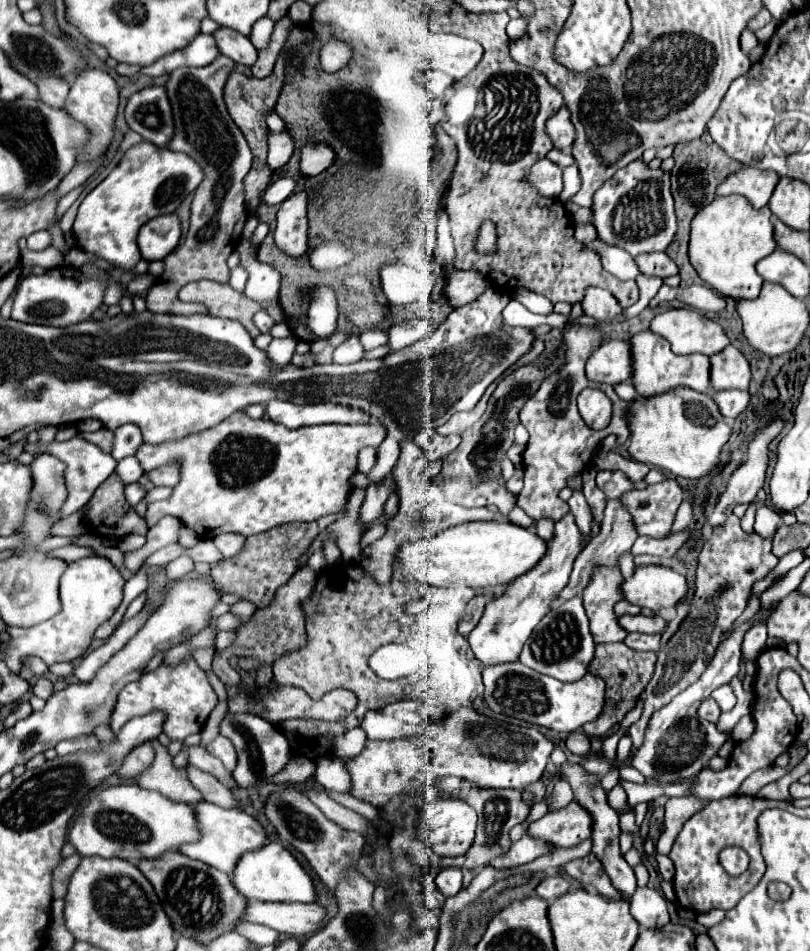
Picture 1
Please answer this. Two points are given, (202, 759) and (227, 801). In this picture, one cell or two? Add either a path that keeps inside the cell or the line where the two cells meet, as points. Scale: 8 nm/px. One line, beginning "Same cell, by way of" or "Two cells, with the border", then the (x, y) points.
Two cells, with the border (189, 764), (196, 766), (203, 772), (208, 772), (232, 791)

